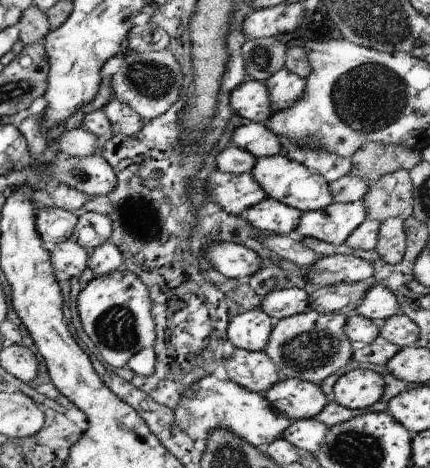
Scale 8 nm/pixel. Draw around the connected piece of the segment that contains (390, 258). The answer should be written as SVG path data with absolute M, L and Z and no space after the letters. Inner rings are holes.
M401 218L388 219L382 222L378 233L375 251L390 264L403 261L406 253L406 221Z

